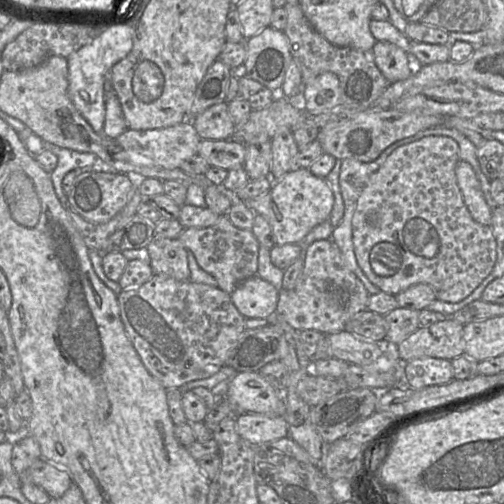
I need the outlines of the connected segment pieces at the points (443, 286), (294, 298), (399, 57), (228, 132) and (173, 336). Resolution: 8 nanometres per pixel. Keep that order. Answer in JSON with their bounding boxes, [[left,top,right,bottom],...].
[[351,136,497,303],[269,239,371,336],[371,41,417,83],[189,102,236,139],[118,274,246,389]]

